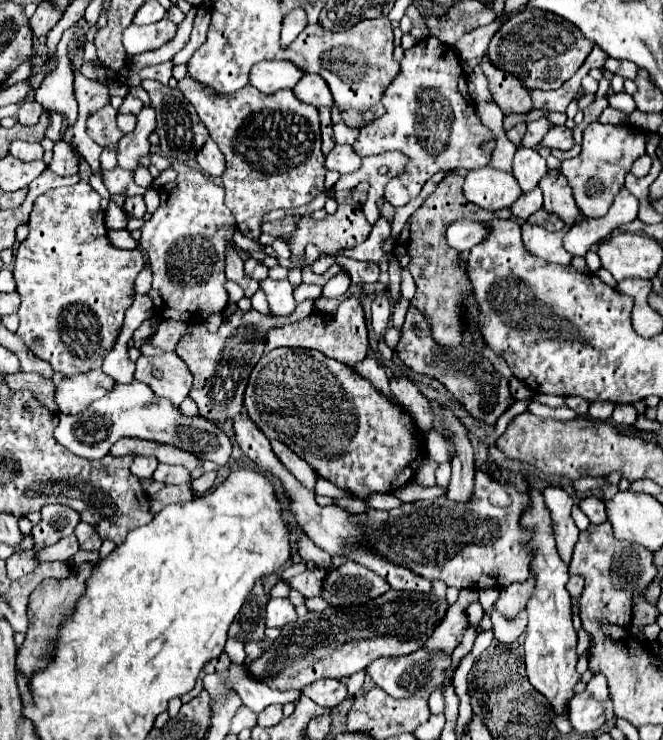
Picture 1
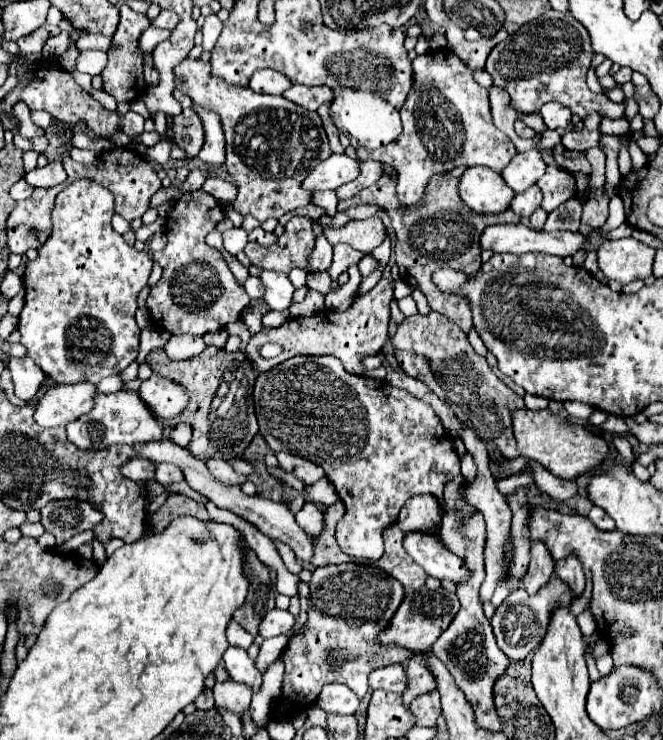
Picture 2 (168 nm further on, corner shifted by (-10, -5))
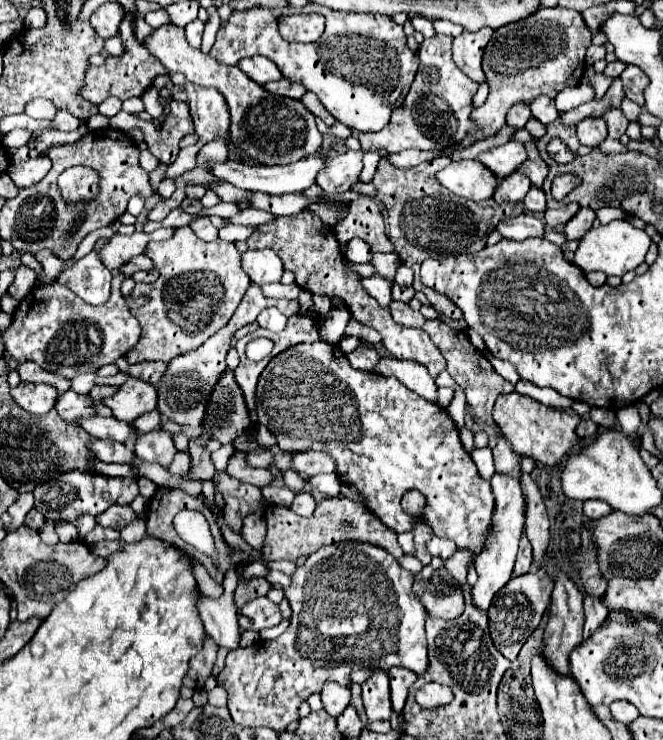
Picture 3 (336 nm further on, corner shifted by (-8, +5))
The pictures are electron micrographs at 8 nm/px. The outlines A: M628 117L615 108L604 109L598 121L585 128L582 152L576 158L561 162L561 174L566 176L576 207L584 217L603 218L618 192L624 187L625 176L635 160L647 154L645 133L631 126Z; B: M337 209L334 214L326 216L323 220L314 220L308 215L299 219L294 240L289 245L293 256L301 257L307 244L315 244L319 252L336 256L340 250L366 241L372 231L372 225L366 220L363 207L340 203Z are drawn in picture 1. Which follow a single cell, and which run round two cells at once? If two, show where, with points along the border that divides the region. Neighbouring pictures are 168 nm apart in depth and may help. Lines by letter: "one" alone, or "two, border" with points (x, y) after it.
A: two, border (598, 121), (612, 124), (628, 123)
B: one

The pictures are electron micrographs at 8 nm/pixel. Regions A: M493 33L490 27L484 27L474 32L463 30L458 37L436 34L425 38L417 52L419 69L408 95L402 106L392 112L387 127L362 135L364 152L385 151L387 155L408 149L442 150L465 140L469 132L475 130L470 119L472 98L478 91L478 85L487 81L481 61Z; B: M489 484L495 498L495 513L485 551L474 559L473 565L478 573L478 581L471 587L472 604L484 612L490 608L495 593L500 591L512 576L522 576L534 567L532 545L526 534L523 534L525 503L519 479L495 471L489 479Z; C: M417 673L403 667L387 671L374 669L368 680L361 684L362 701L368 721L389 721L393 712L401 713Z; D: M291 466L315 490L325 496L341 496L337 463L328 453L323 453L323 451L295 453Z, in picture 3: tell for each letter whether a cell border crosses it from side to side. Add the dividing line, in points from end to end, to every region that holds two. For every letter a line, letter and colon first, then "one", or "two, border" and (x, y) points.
A: two, border (454, 37), (452, 40), (452, 60), (477, 85)
B: two, border (523, 534), (518, 542), (512, 569), (513, 575)
C: two, border (388, 672), (390, 708), (393, 711)
D: two, border (336, 473), (315, 474), (308, 481)

